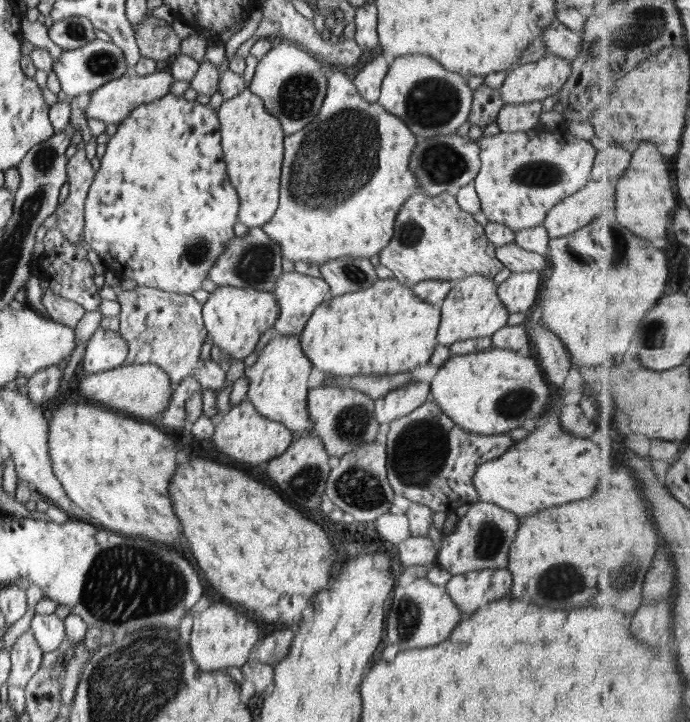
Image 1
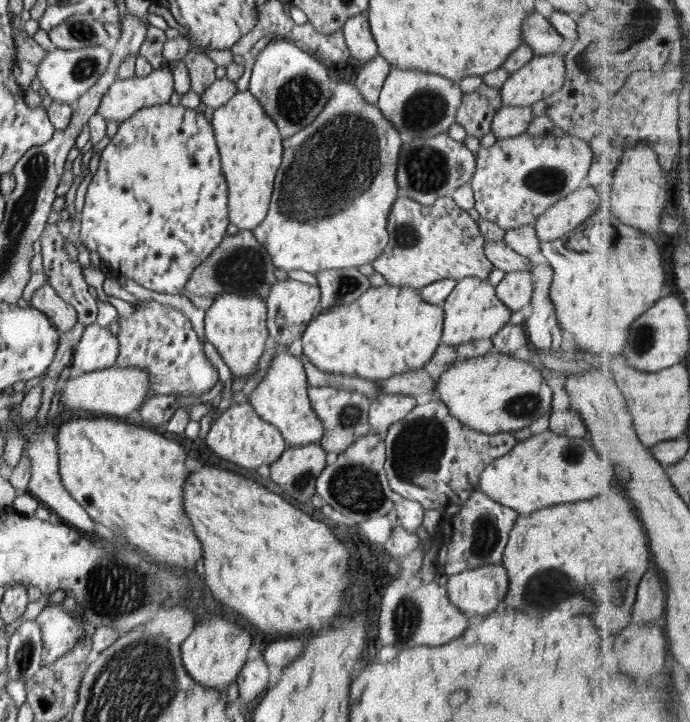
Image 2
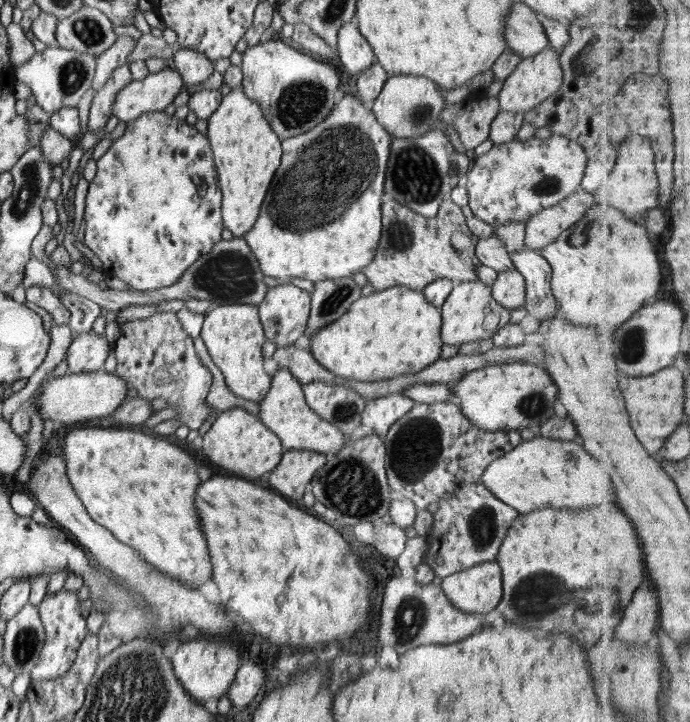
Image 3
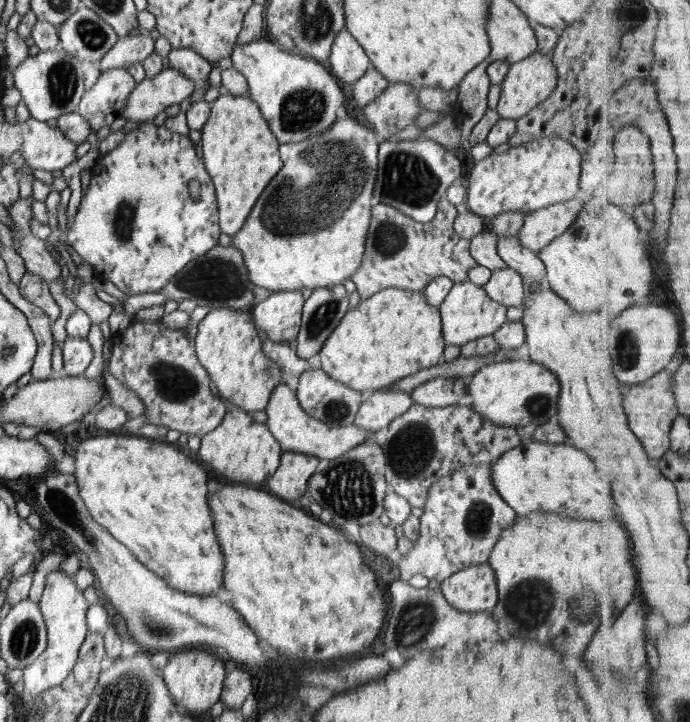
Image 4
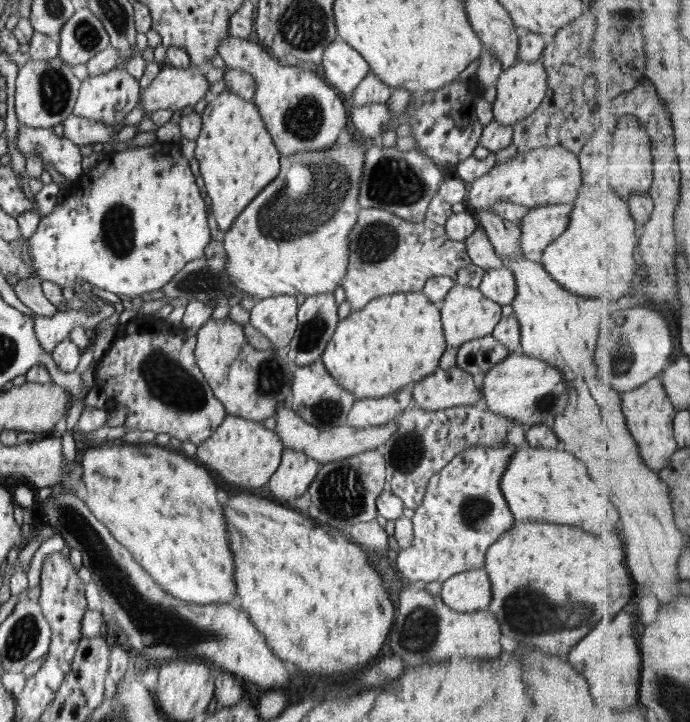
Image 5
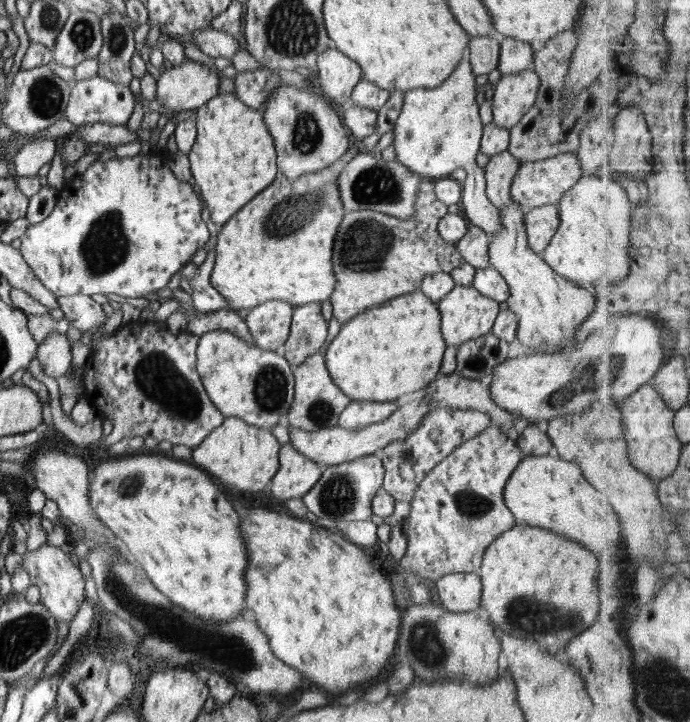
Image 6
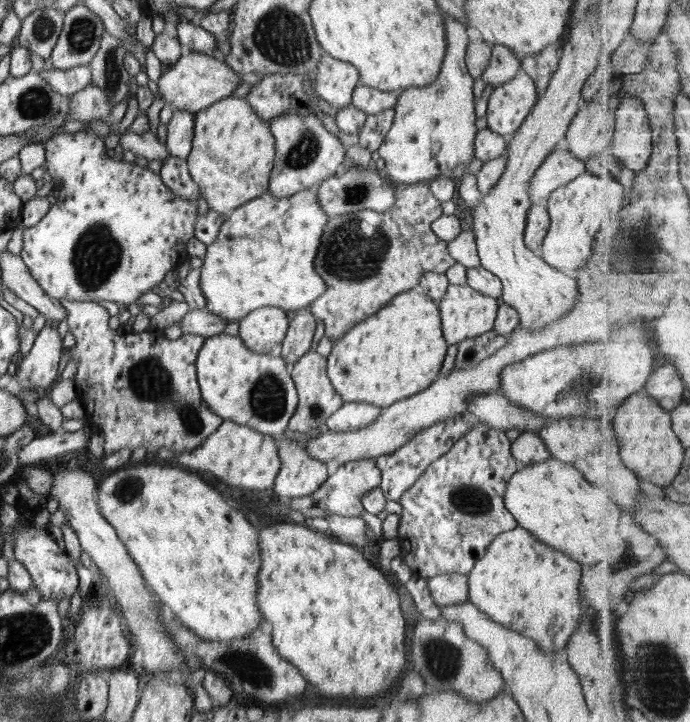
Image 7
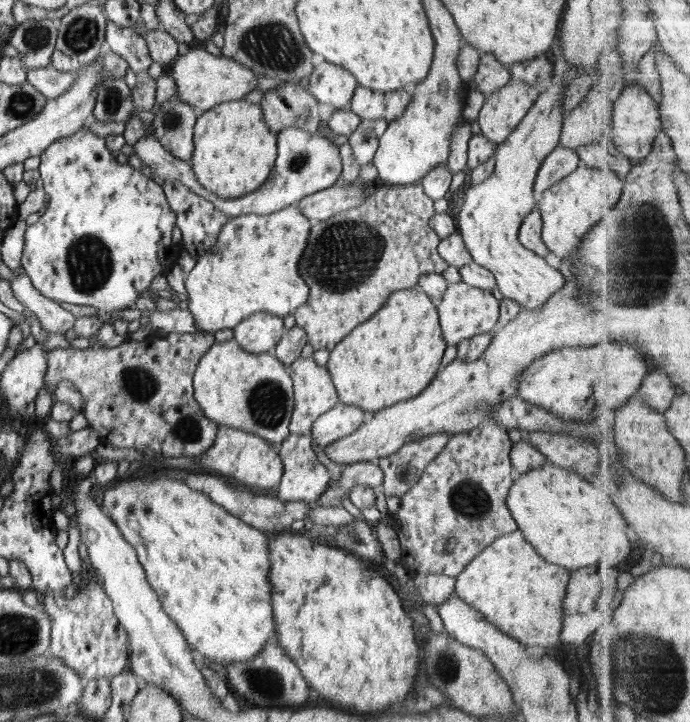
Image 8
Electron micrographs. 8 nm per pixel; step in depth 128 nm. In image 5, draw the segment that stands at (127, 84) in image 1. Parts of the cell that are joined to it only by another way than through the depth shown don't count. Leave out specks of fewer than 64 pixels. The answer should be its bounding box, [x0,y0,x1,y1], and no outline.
[139,64,209,115]

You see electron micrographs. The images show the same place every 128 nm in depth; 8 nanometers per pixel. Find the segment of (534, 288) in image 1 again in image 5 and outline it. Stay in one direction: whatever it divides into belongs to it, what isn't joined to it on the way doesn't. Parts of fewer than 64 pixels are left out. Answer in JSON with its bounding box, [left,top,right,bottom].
[478,267,516,305]

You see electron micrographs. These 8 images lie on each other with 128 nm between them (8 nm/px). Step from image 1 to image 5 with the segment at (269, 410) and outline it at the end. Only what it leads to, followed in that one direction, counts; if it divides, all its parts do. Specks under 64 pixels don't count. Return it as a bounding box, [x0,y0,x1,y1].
[274,403,398,465]

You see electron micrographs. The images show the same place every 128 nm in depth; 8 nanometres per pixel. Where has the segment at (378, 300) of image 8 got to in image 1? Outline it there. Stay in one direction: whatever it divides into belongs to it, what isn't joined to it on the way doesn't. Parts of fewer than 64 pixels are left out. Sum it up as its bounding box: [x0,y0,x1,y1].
[379,189,505,287]

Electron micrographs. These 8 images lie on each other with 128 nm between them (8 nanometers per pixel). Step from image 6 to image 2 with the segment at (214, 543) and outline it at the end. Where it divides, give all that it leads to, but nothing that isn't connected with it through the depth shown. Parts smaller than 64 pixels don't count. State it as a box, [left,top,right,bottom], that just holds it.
[57,417,202,568]

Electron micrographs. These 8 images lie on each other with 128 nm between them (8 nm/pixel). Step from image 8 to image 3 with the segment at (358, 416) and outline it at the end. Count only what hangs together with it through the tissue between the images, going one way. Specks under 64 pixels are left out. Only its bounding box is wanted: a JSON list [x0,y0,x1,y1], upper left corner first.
[361,393,416,438]

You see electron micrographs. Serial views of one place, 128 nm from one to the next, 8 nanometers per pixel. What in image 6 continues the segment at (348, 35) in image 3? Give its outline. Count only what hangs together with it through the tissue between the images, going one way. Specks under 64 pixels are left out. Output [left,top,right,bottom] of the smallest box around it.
[316,46,363,105]

